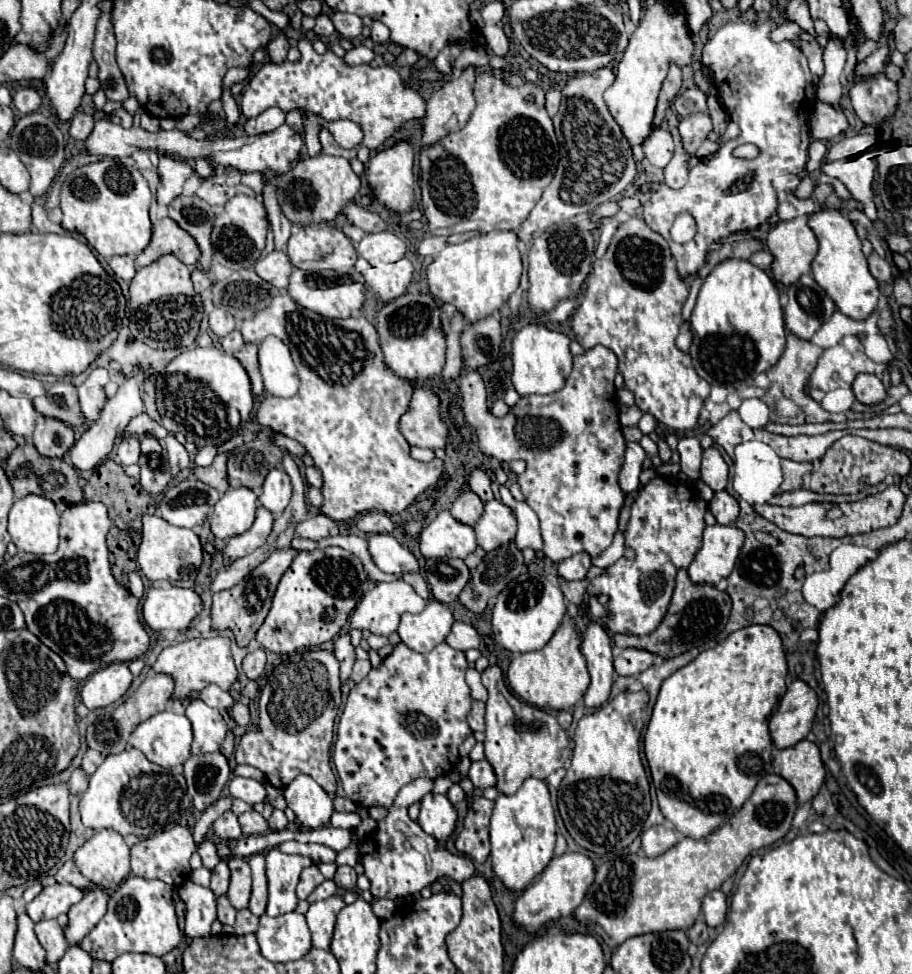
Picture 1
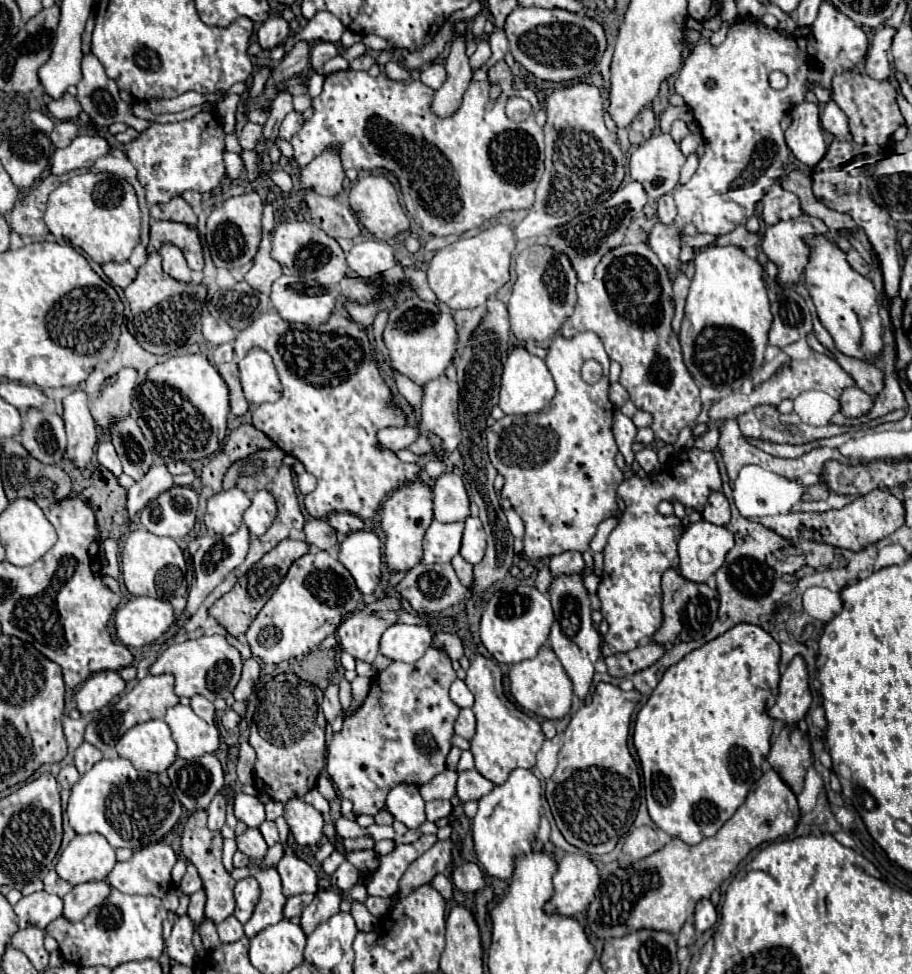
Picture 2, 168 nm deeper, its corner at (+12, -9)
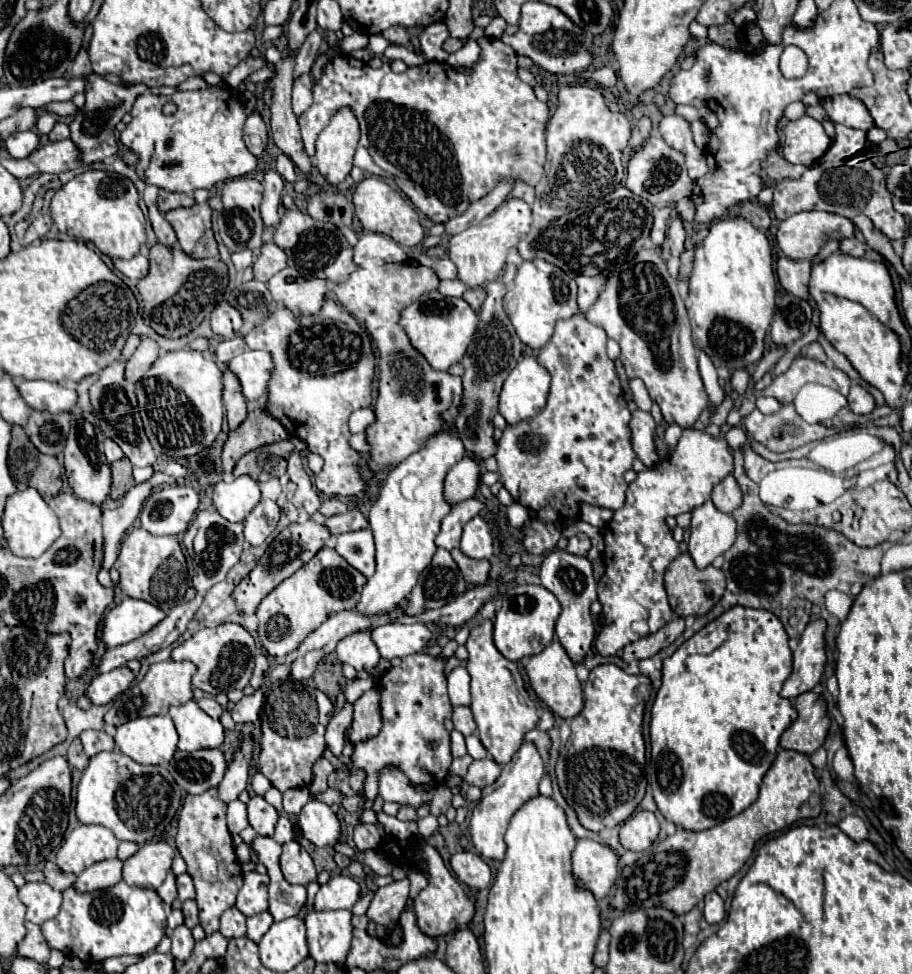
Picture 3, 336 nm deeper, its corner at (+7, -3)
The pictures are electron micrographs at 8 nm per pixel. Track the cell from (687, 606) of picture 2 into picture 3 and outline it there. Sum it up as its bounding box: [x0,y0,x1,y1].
[664,554,726,618]

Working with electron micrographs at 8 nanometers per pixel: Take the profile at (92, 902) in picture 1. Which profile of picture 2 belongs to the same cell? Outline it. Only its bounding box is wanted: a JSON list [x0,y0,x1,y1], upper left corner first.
[63,880,111,922]

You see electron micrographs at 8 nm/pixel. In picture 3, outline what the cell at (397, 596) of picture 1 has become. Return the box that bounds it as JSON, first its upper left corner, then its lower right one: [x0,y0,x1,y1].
[336,630,380,670]

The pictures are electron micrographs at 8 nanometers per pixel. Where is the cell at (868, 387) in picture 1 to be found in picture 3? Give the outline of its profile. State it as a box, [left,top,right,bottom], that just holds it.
[848,384,876,414]

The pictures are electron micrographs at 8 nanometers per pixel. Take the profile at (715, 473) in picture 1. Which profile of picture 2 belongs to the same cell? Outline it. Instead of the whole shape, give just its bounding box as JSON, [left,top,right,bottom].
[597,448,721,658]

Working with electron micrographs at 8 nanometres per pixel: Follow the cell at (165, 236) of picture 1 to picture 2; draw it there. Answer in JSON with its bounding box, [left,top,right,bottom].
[149,222,203,270]

